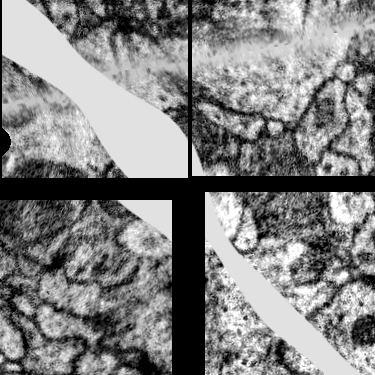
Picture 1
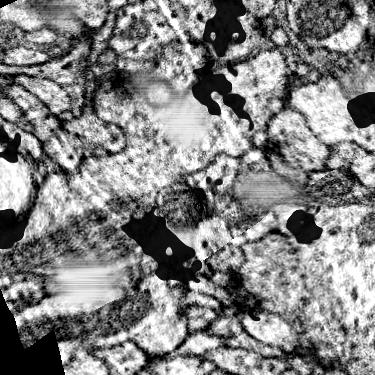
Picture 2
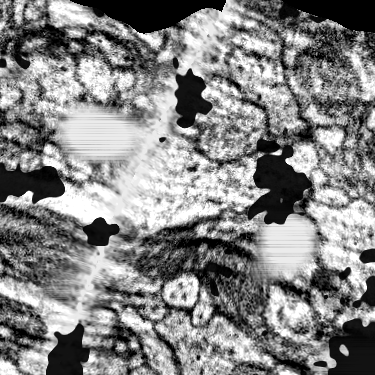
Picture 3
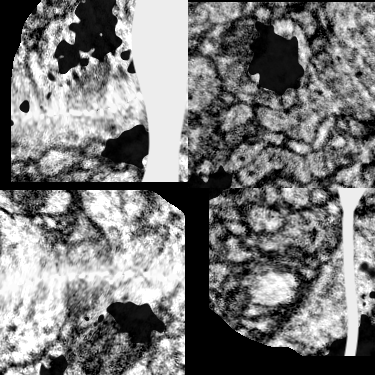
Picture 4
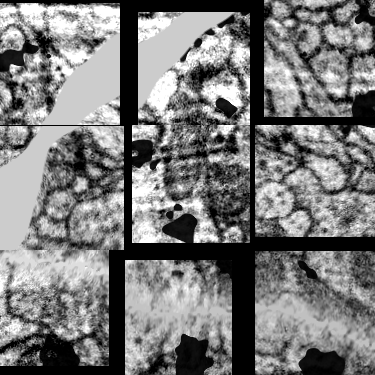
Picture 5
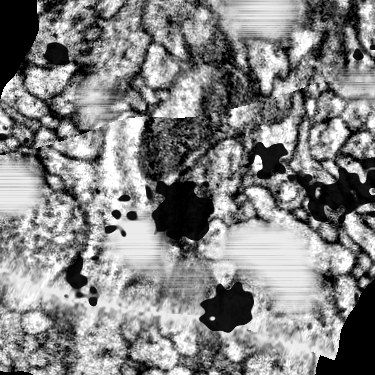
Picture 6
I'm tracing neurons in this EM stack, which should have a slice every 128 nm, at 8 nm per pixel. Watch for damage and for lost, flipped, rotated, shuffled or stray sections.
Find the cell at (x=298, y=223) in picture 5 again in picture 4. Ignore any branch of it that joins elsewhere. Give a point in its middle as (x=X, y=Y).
(x=309, y=22)

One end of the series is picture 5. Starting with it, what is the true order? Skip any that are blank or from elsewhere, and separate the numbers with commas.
5, 6, 3, 2, 1, 4

